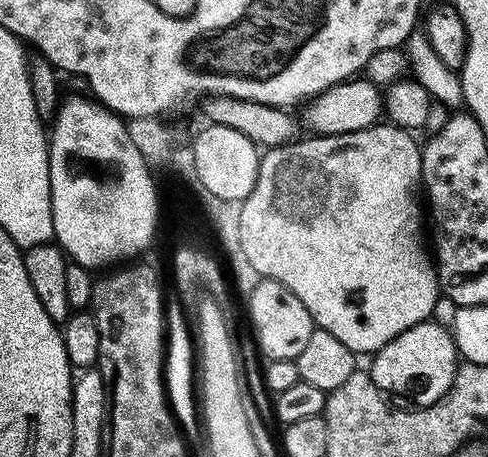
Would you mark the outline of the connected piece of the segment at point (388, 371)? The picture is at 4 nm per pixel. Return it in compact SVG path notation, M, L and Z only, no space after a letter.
M438 319L422 320L417 326L409 326L397 338L393 338L370 357L369 371L373 382L384 392L395 396L408 396L416 405L426 406L437 402L449 390L455 380L455 372L461 357L455 348L450 327L438 324Z

